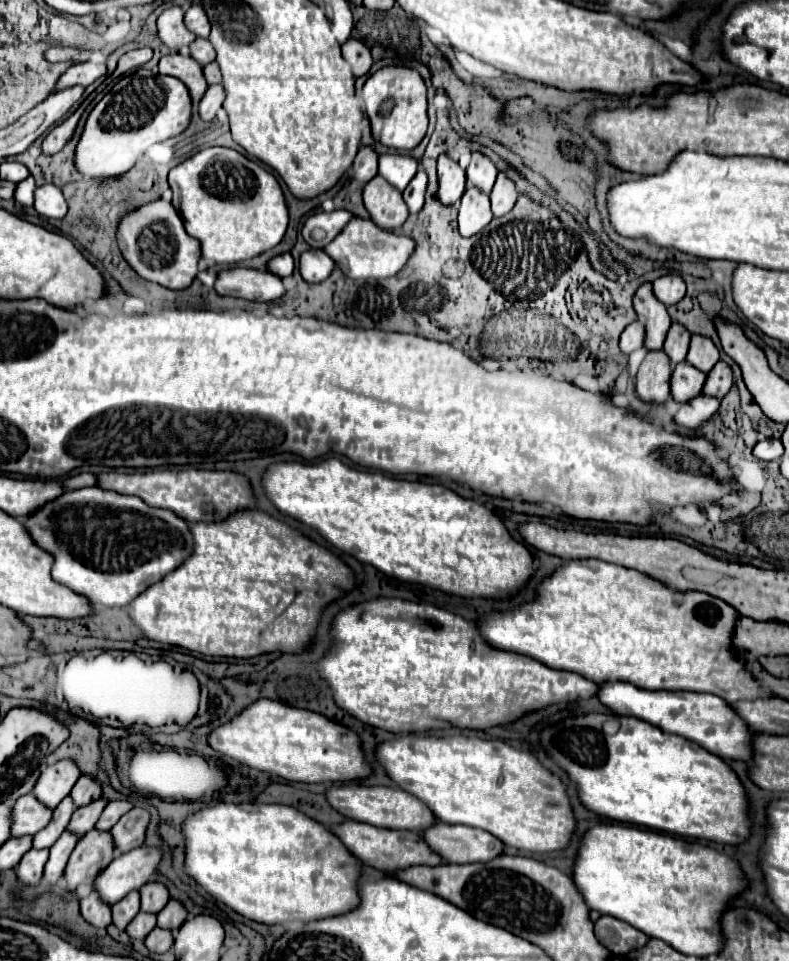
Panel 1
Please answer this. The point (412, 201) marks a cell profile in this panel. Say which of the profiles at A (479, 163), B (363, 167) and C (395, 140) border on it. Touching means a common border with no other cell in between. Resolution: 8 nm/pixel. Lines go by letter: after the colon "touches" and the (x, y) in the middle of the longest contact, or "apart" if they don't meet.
A: apart
B: apart
C: apart

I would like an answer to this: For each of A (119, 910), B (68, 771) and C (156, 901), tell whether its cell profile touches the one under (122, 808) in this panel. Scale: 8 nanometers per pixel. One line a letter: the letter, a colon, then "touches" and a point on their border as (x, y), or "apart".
A: apart
B: apart
C: apart

